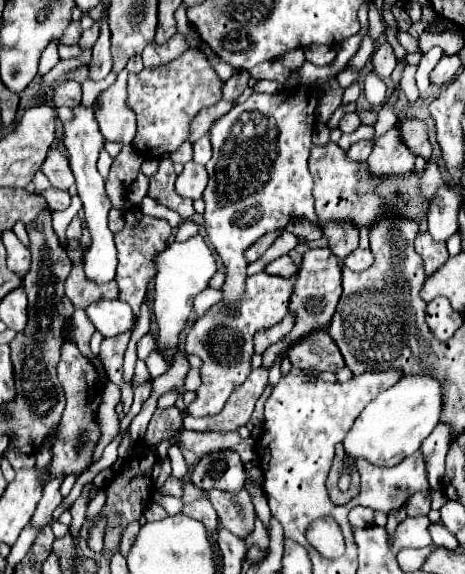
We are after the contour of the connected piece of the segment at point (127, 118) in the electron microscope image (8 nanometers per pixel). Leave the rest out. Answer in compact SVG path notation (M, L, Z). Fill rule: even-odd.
M123 68L117 74L115 84L109 86L105 92L101 92L99 96L101 108L97 110L97 122L99 122L103 138L107 142L119 142L123 146L133 144L135 140L135 114L125 104L127 74L129 72Z

